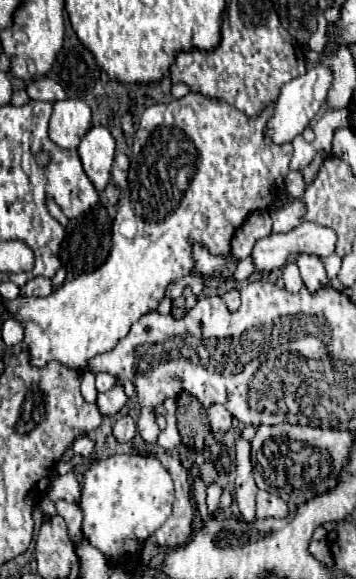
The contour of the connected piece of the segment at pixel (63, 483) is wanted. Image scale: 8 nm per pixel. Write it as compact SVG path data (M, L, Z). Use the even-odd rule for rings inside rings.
M69 472L65 476L57 476L47 490L47 498L51 498L53 502L59 498L63 498L67 502L77 502L79 494L81 494L81 488L79 488L79 482L73 472Z

